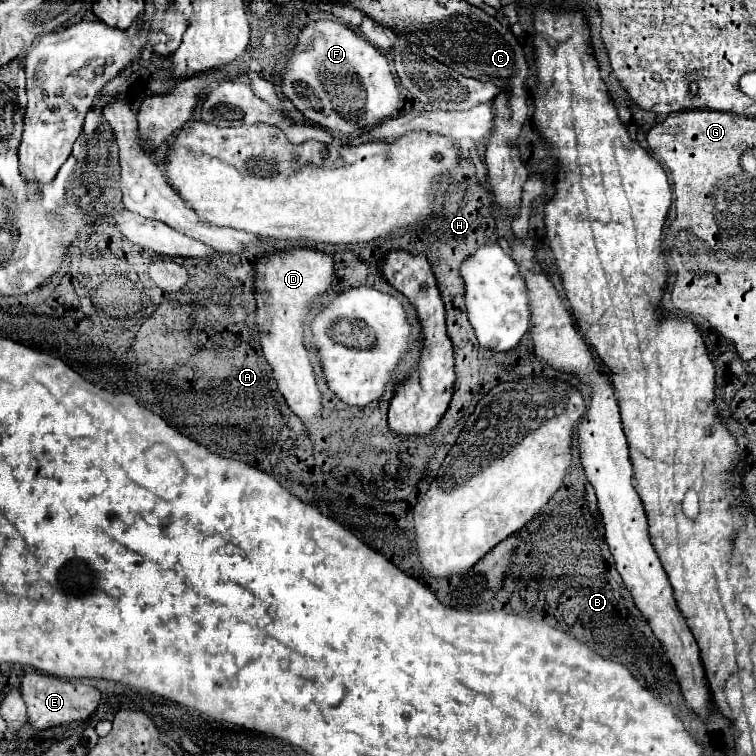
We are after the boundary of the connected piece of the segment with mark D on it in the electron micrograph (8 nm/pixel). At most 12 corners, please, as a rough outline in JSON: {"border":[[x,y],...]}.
{"border":[[314,248],[254,264],[256,330],[300,420],[322,408],[304,348],[310,300],[332,284]]}

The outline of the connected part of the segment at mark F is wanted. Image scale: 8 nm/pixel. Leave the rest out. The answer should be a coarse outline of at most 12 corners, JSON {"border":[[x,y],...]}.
{"border":[[332,20],[308,22],[282,96],[336,136],[394,116],[386,56]]}

